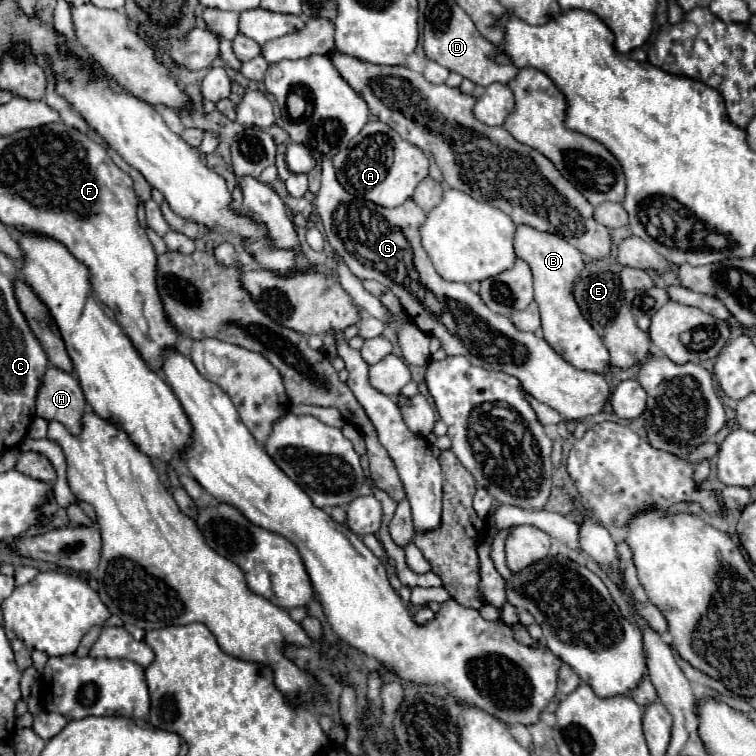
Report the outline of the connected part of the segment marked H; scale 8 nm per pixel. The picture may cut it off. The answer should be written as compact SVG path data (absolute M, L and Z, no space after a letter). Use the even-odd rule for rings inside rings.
M48 368L38 390L36 414L48 422L56 420L64 424L72 436L78 436L82 432L84 412L86 400L76 376L58 368Z

